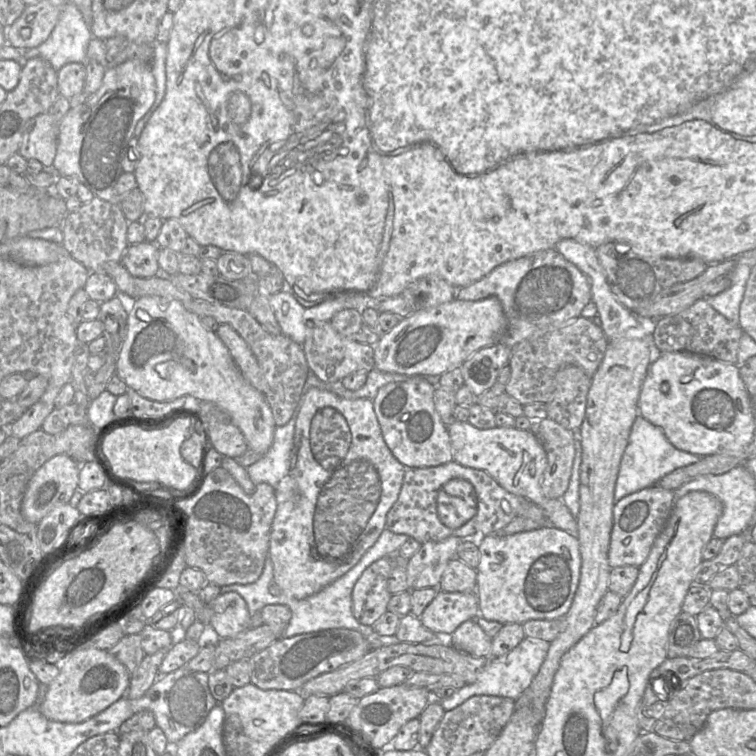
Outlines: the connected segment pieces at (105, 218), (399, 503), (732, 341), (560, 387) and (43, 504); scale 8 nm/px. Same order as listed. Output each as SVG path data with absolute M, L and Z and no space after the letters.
M96 196L90 202L82 203L74 212L68 212L63 225L62 246L72 258L84 265L90 272L102 270L102 264L108 261L121 262L128 247L125 218L119 204L102 200Z
M454 460L439 466L408 468L406 469L402 487L399 496L394 505L389 510L386 517L386 528L397 534L406 534L414 538L419 543L423 544L429 541L439 542L451 536L456 536L461 539L480 538L490 534L497 534L507 526L513 519L523 515L523 509L526 507L526 502L530 502L524 497L512 494L500 486L486 471L463 466Z
M699 299L685 310L655 320L652 340L659 352L686 352L736 364L743 330L716 311L707 299Z
M565 366L555 375L554 391L546 403L547 417L578 432L584 420L592 378L576 366Z
M59 454L46 461L30 479L24 494L21 513L25 520L38 524L56 505L69 503L78 488L80 465L70 456Z

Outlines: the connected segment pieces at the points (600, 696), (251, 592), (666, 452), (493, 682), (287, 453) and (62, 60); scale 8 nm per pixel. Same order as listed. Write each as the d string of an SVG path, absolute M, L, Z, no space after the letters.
M627 667L615 672L611 683L594 695L594 704L597 709L602 722L608 724L608 719L615 709L618 702L629 691L629 679Z
M269 554L265 559L265 564L260 577L251 584L230 584L220 587L220 594L227 592L237 592L246 602L250 612L260 612L263 607L269 604L281 604L285 602L282 595L271 595L268 591L270 583L273 582L273 563Z
M638 414L630 431L628 444L624 450L614 491L615 503L623 497L641 489L657 485L665 475L699 461L697 455L675 448L663 431Z
M525 637L508 654L501 657L490 657L489 663L474 683L466 684L464 687L456 689L449 698L440 701L444 711L452 710L476 695L501 696L517 700L530 686L532 680L539 672L549 650L550 643L541 639Z
M299 406L286 425L276 426L269 450L254 464L246 468L249 478L255 485L267 483L275 488L286 475L294 445L295 422L298 410Z
M70 1L63 6L50 36L37 47L22 50L22 61L42 57L56 72L68 63L86 64L87 47L92 37L81 12Z

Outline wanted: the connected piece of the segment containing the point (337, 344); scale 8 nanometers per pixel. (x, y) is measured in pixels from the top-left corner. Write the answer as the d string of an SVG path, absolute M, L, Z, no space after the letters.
M308 321L307 326L307 337L302 348L310 372L320 381L334 383L355 372L368 373L374 368L374 346L342 336L330 322Z

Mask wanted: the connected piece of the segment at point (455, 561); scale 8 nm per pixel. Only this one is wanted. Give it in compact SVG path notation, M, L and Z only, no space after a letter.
M457 557L452 558L442 575L438 590L442 592L475 592L476 569L468 566Z

